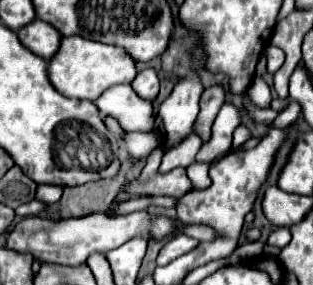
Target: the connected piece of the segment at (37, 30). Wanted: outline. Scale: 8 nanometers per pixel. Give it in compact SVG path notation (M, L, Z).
M35 18L35 20L29 22L27 26L23 26L23 28L17 32L17 36L19 36L19 42L21 42L27 50L35 52L35 54L41 56L43 60L49 60L51 54L55 54L55 50L57 50L57 46L59 46L59 38L61 38L61 34L59 34L51 24L43 22L43 20L39 20L39 18Z

